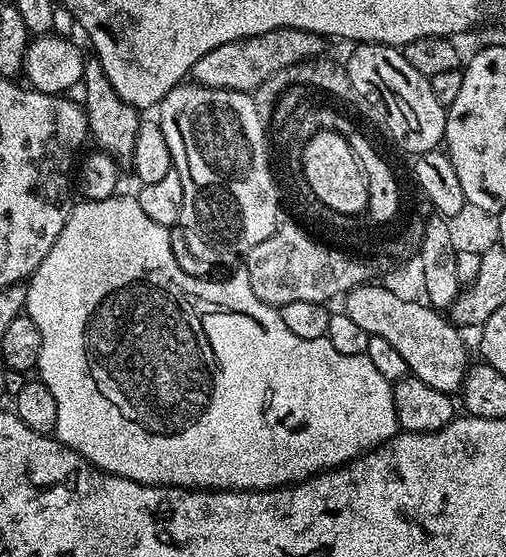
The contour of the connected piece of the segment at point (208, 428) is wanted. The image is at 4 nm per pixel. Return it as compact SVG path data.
M116 194L107 200L83 200L72 207L57 242L53 242L53 250L45 254L41 266L37 266L35 273L26 281L25 312L37 330L41 330L37 376L45 386L49 386L49 394L53 394L57 401L54 435L65 447L81 454L93 467L133 482L164 484L167 488L249 492L300 484L320 472L342 468L400 431L392 381L374 368L367 355L340 354L326 336L301 338L292 334L285 322L281 322L278 307L261 302L261 298L253 294L247 272L239 272L231 284L199 284L199 280L187 280L187 276L171 264L171 252L167 252L170 236L171 229L157 226L153 218L147 217L134 195Z

